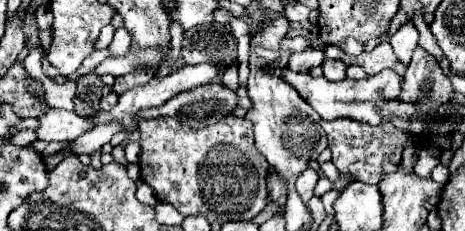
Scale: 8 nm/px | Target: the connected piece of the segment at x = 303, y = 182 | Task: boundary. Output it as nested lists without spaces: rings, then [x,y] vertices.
[[[306,169],[306,171],[302,171],[298,175],[298,179],[296,179],[296,191],[304,199],[304,203],[308,203],[310,197],[314,195],[316,183],[318,183],[318,173],[314,169]]]

